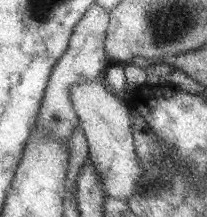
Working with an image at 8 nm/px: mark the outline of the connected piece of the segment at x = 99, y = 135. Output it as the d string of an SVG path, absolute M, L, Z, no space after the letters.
M99 80L75 84L70 89L70 98L88 141L88 159L94 163L96 176L106 195L126 201L129 196L144 192L142 187L138 187L142 167L135 153L130 115L125 102L119 96L111 94Z

